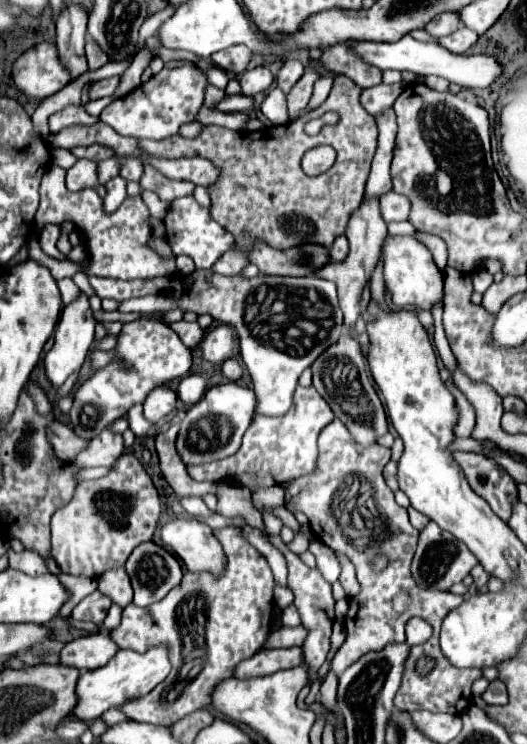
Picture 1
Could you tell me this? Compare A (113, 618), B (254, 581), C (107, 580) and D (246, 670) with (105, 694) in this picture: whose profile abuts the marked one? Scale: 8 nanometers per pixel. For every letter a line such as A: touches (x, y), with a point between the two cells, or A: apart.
A: apart
B: touches (143, 653)
C: apart
D: apart

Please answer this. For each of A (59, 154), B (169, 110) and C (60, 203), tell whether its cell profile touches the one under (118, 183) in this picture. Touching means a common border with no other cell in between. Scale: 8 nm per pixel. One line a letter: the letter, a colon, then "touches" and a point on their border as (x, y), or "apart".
A: apart
B: apart
C: touches (116, 210)

